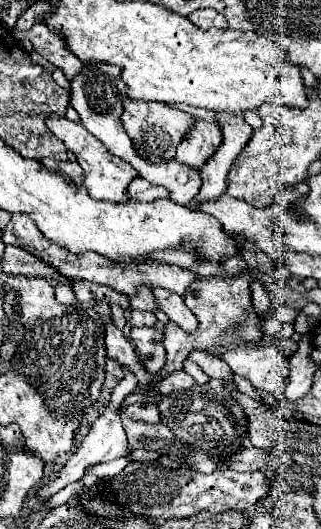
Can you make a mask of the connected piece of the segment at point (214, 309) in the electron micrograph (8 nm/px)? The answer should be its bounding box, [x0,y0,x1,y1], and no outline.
[158,274,264,376]

